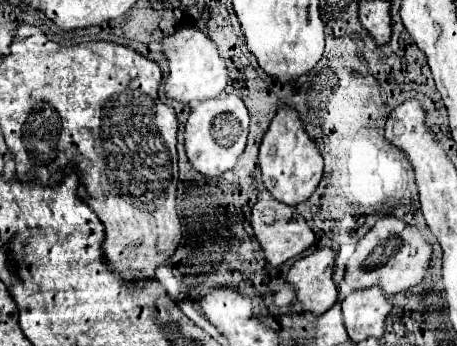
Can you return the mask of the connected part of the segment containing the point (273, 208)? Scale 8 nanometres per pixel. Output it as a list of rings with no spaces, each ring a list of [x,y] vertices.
[[[266,198],[266,200],[256,202],[254,208],[252,208],[250,222],[252,222],[252,228],[254,228],[254,236],[260,242],[260,250],[264,252],[264,258],[270,266],[284,264],[286,260],[302,254],[306,248],[310,248],[316,242],[314,232],[310,230],[308,222],[302,216],[298,216],[296,208],[282,204],[274,198]]]

